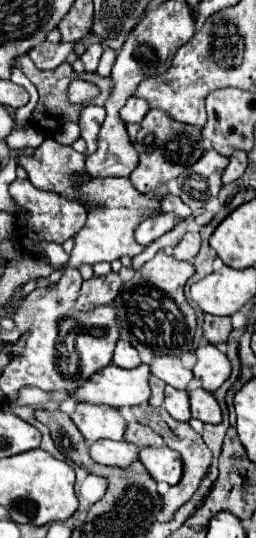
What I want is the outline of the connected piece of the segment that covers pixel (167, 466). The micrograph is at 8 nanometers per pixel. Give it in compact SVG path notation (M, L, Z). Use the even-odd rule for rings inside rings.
M161 446L161 448L141 448L139 460L147 468L147 472L157 482L177 484L181 478L181 456L179 452Z

